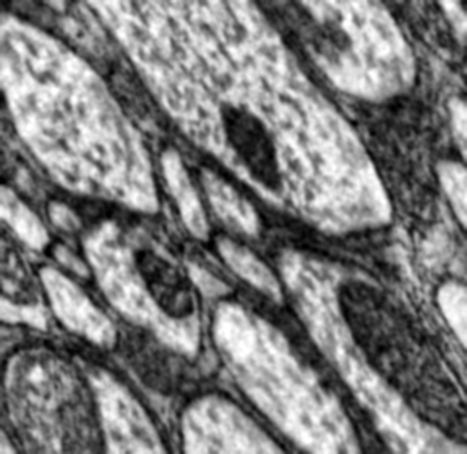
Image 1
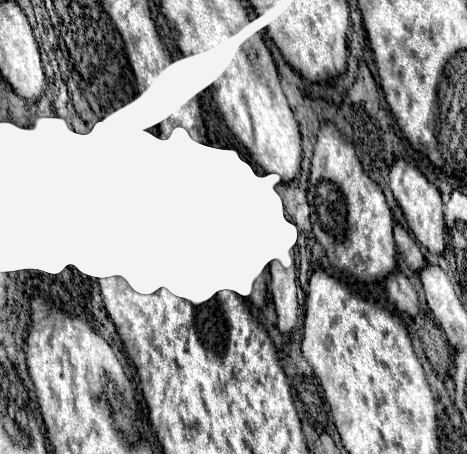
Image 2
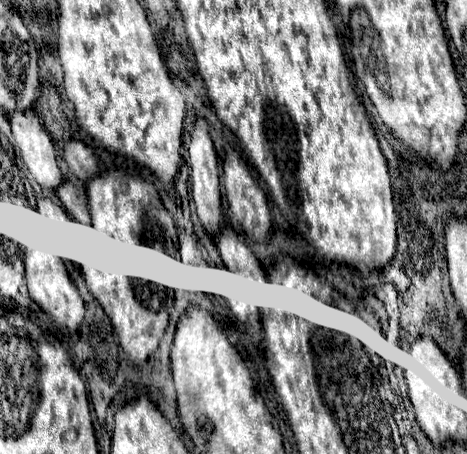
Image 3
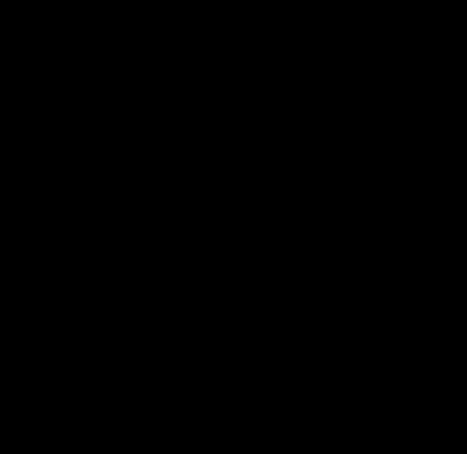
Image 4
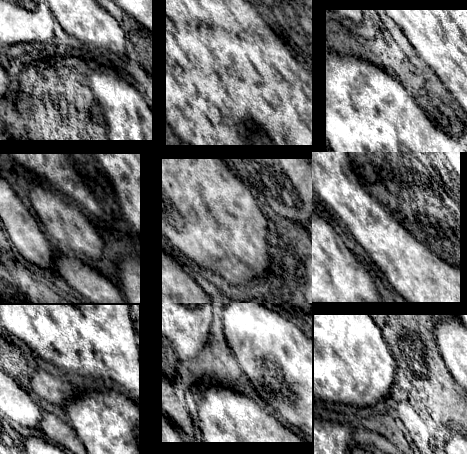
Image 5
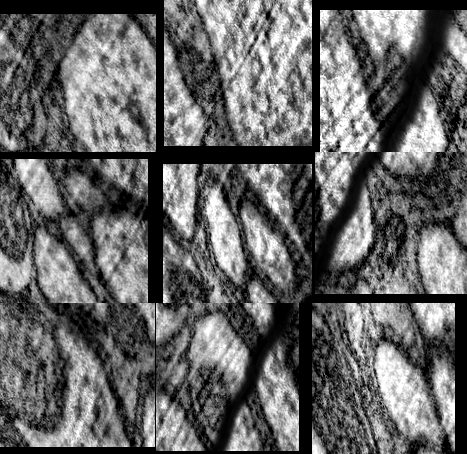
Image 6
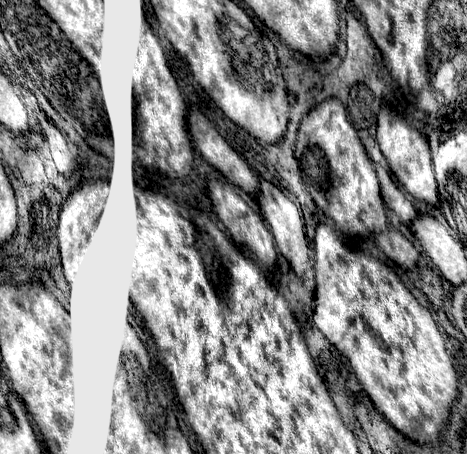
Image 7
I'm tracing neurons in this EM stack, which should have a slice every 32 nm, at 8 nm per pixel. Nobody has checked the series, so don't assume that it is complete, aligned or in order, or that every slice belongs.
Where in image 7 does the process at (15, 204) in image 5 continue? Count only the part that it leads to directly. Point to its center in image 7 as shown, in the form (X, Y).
(283, 216)

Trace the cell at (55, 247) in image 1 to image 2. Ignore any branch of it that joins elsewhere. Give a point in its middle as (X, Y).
(407, 248)

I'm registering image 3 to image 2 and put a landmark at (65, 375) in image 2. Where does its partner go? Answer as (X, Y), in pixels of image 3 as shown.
(425, 89)

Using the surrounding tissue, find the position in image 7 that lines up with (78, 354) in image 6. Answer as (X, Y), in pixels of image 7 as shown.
(408, 75)

